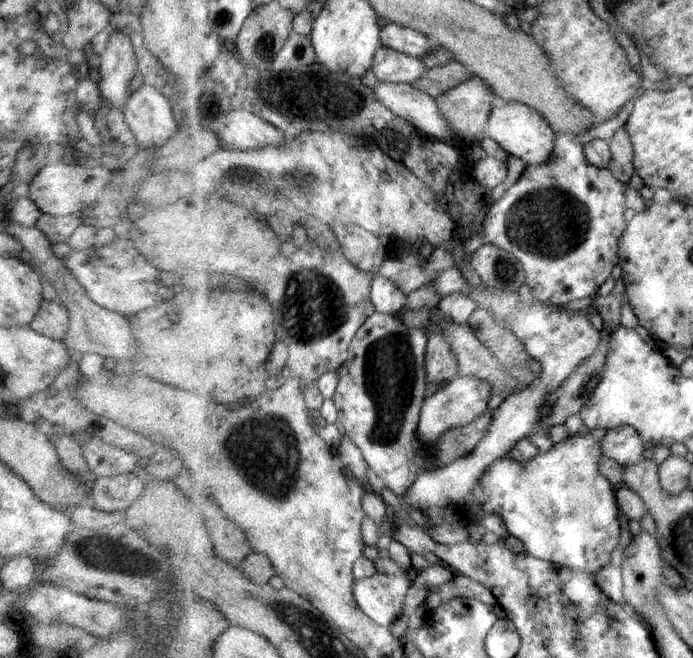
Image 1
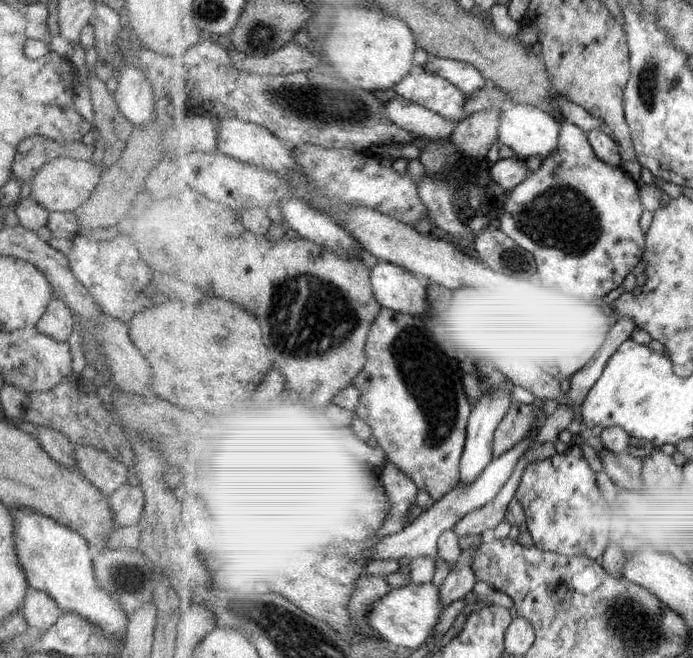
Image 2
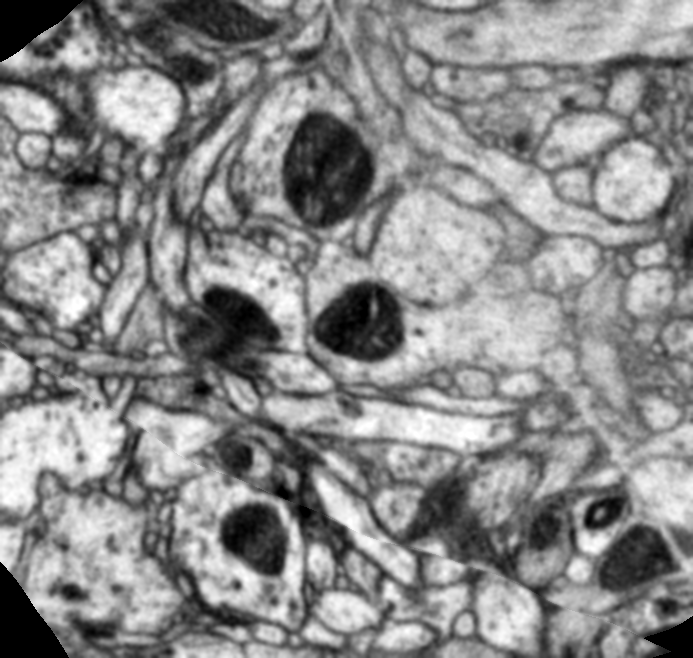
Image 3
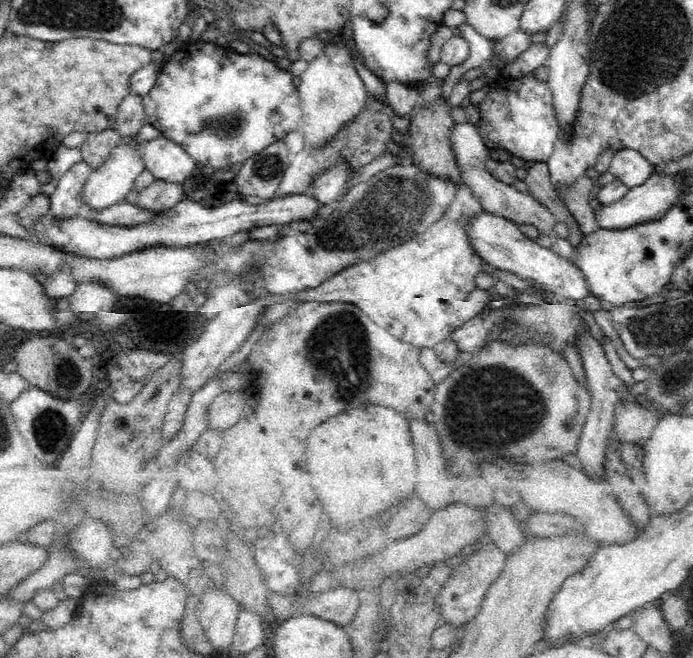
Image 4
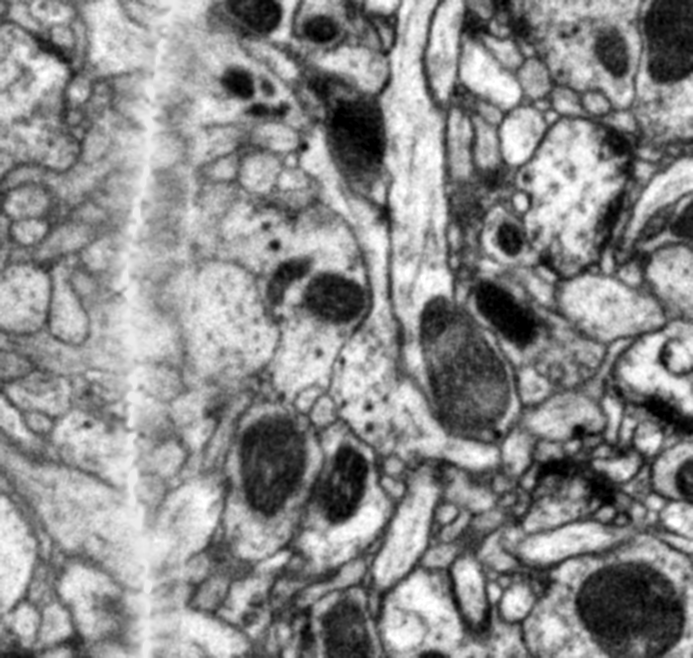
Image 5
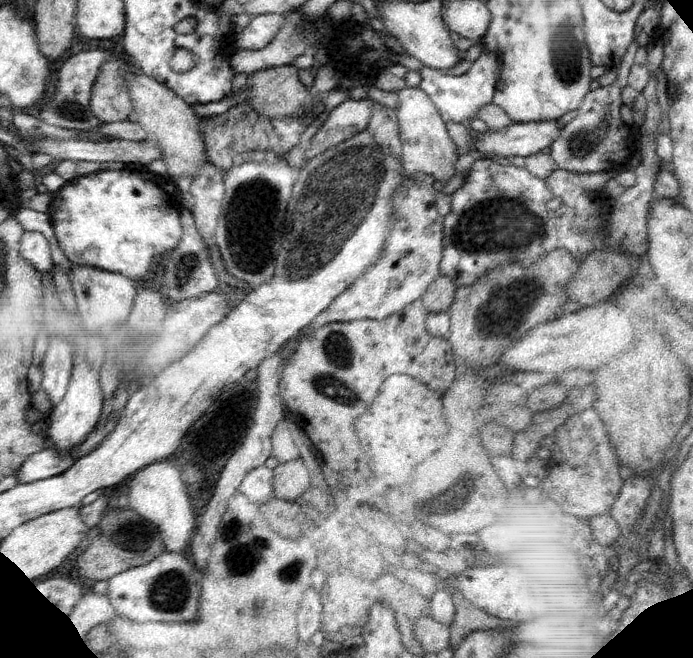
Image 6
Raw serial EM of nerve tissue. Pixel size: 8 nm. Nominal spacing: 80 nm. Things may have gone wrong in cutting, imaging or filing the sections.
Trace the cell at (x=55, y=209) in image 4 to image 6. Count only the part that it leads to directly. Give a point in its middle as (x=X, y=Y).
(x=56, y=367)

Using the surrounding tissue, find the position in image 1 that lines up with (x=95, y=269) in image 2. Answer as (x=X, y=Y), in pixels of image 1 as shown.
(x=89, y=269)

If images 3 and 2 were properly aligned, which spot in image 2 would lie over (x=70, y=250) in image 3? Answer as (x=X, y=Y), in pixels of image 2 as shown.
(x=542, y=529)

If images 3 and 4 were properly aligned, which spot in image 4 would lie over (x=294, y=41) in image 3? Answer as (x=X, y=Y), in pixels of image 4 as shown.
(x=617, y=430)

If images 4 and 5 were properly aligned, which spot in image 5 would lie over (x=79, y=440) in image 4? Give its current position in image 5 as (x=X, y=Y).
(x=244, y=37)

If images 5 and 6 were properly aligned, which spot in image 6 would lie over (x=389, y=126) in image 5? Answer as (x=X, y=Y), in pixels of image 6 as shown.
(x=187, y=423)

